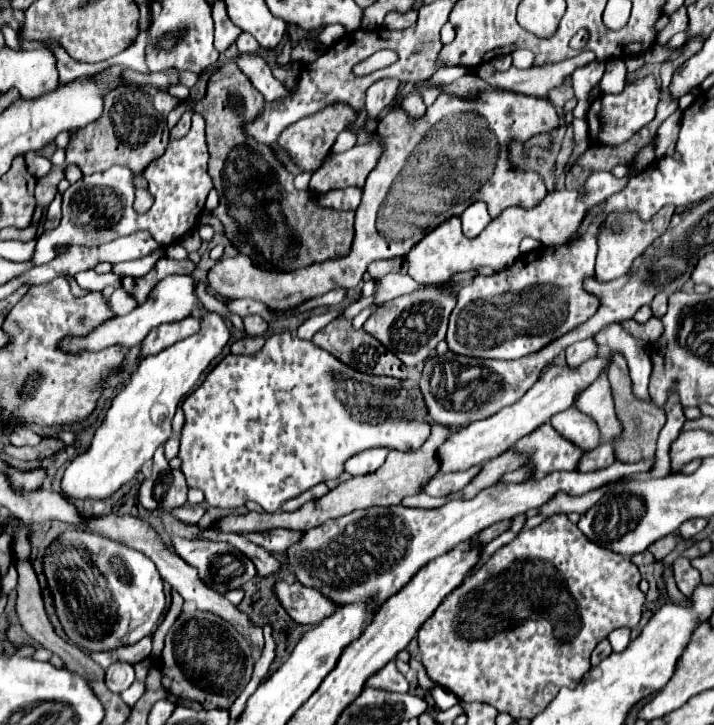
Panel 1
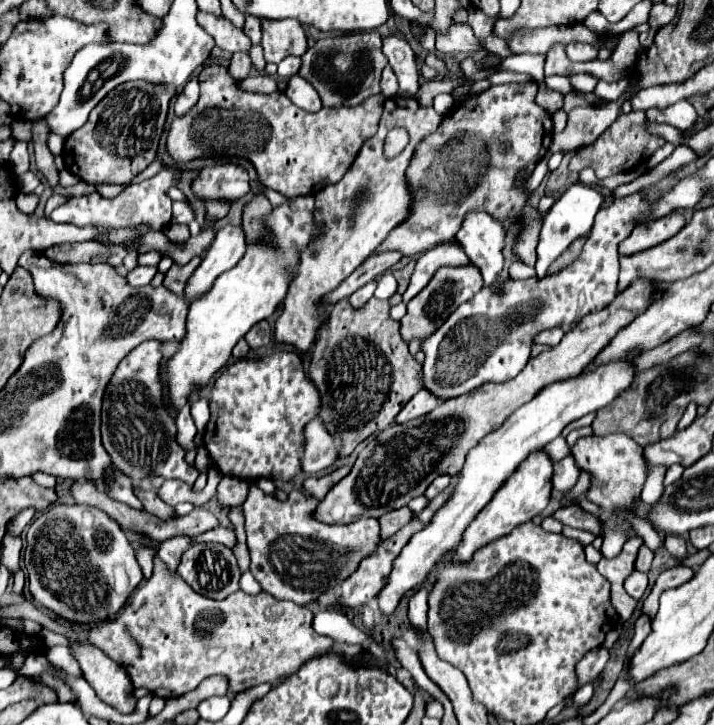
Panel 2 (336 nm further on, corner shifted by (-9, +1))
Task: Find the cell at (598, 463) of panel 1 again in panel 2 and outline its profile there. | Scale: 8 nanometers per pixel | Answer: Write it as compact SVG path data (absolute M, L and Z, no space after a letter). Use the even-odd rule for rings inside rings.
M565 457L563 461L555 463L555 471L553 471L553 487L561 493L569 491L579 477L579 467L575 465L573 457Z

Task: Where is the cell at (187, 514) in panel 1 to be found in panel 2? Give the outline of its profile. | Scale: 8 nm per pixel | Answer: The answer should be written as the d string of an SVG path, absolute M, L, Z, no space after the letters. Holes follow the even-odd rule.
M223 477L217 487L217 499L223 507L237 507L243 505L249 491L249 483L237 477Z

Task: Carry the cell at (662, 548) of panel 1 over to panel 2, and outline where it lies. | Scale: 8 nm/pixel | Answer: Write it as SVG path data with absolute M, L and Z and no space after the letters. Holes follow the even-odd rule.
M641 547L639 549L639 555L637 555L637 561L635 561L635 569L637 571L643 571L643 573L647 573L649 571L649 567L651 567L651 561L653 561L653 551L649 549L649 547Z

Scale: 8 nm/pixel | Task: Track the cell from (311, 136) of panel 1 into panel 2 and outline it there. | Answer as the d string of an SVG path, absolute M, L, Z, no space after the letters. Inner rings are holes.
M217 63L203 67L199 85L201 95L197 105L171 121L167 153L173 161L185 165L197 157L245 157L255 167L261 185L285 197L315 195L325 185L341 181L361 145L377 133L383 109L383 97L375 95L357 107L323 107L317 113L305 113L283 91L259 95L241 89L229 69Z

